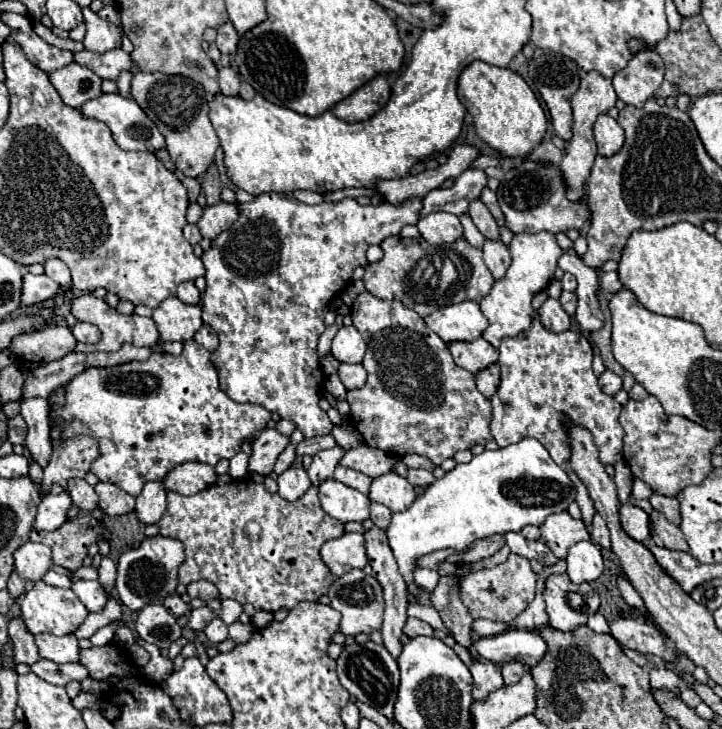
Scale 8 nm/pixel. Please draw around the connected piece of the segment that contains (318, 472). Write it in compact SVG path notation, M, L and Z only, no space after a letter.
M340 446L332 448L332 450L322 450L322 452L318 452L318 454L314 456L314 462L312 462L310 468L308 468L310 482L312 482L314 486L320 486L324 480L332 478L334 468L336 468L338 460L344 456L344 452L346 452L346 450L340 448Z

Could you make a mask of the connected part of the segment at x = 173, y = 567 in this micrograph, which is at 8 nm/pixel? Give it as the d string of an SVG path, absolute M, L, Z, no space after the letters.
M164 536L146 538L140 544L140 548L124 552L118 560L118 576L116 576L116 590L120 602L130 610L140 610L146 604L162 602L166 596L174 594L178 586L178 566L182 560L184 560L184 546Z

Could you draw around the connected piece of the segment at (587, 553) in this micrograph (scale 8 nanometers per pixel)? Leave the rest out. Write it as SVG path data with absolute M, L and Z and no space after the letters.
M592 540L574 544L574 546L568 550L568 554L566 554L566 564L568 564L566 574L570 576L570 580L572 580L574 584L592 582L592 580L596 580L596 578L602 574L602 570L604 570L600 546L594 544Z

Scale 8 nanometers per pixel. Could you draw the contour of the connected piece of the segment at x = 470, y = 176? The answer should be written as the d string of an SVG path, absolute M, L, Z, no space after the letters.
M468 168L466 172L460 174L460 178L456 178L452 188L448 188L448 190L436 188L422 198L420 218L428 216L432 212L452 212L456 216L464 214L468 210L470 200L476 200L480 196L482 188L486 186L486 180L488 178L482 170Z

